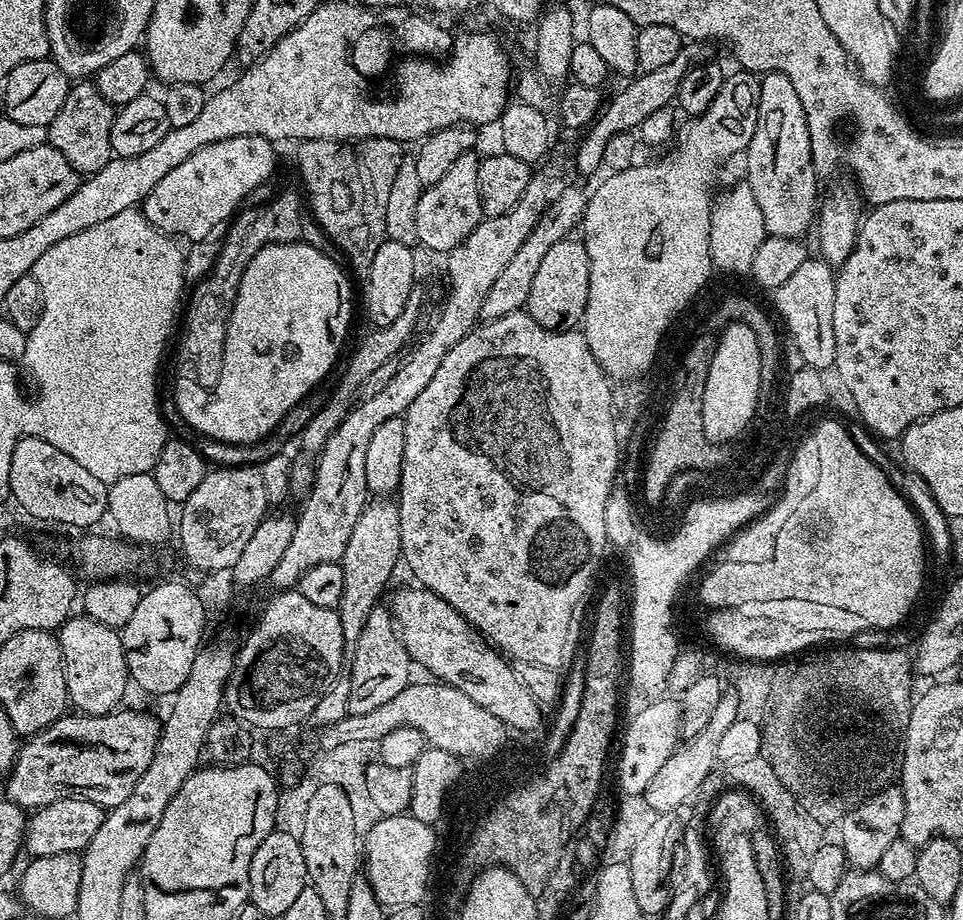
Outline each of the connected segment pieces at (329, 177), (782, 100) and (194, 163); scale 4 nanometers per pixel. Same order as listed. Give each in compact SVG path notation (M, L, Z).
M371 136L369 140L351 142L301 140L295 148L296 164L300 167L301 178L304 179L306 204L307 207L308 204L312 207L313 218L320 223L321 230L340 247L341 254L348 259L347 267L353 273L356 271L366 274L374 263L374 254L378 254L378 246L382 246L386 239L386 202L389 201L394 176L406 157L405 145L399 140Z
M765 72L759 81L760 109L754 138L750 138L746 149L746 183L762 210L767 235L799 240L807 237L807 232L809 235L818 216L818 177L812 161L806 110L802 110L802 102L794 91L794 82L790 82L786 74Z
M235 136L190 154L182 166L174 166L174 170L170 170L170 174L166 174L166 178L162 178L154 190L150 190L142 205L144 216L158 231L166 232L173 238L185 236L186 241L193 242L213 235L220 223L223 225L237 215L238 209L245 203L244 196L250 195L255 188L262 187L271 178L276 168L276 152L272 148L275 148L273 141L264 136Z

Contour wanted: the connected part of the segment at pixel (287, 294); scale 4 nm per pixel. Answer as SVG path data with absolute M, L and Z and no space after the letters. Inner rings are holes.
M297 242L294 244L271 244L254 258L246 266L242 274L242 282L238 286L236 301L230 314L230 322L226 330L226 350L222 358L222 374L218 382L212 389L198 388L195 386L184 386L176 392L176 408L180 411L180 416L196 432L201 432L204 436L213 436L211 439L225 444L250 444L254 440L263 440L269 432L272 432L278 422L291 410L295 404L304 399L317 384L323 384L329 379L328 371L332 368L332 363L336 360L336 355L340 352L340 347L344 344L344 339L348 336L348 323L352 320L352 288L348 285L349 273L343 267L339 268L330 257L324 252L319 252L312 244Z

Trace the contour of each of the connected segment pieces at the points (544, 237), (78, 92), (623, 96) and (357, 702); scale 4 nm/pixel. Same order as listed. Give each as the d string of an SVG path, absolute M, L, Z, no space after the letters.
M565 186L560 192L555 193L554 199L542 214L542 218L538 218L534 230L530 230L526 242L518 246L518 254L510 258L510 263L502 269L502 274L498 274L494 286L490 286L486 298L482 301L479 317L481 321L497 320L511 312L521 311L527 305L530 298L530 286L534 283L534 274L543 256L549 252L550 246L554 246L554 242L562 242L569 234L575 233L572 232L575 228L577 231L578 225L584 219L588 198L587 191L583 192L582 189L572 188L572 186Z
M73 83L69 87L66 102L62 102L62 110L58 110L54 122L47 127L48 143L59 150L62 158L66 158L66 162L70 162L76 172L91 174L102 170L102 166L114 158L110 146L113 115L114 105L98 94L95 83Z
M692 42L681 51L674 62L660 67L659 70L640 72L635 78L629 79L628 84L612 101L607 101L600 115L592 121L590 127L583 133L584 138L576 148L576 160L574 156L574 168L584 176L592 176L602 168L602 150L606 150L606 142L619 132L632 132L639 129L640 124L654 114L654 110L662 110L669 107L676 99L676 93L680 90L682 78L686 78L689 68L703 64L709 59L708 52L703 43Z
M377 606L370 618L366 618L366 626L362 626L358 642L350 649L350 667L350 716L366 714L369 710L383 706L409 684L411 676L408 675L414 671L414 665L408 657L408 651L402 646L400 634L396 631L391 611L387 607Z

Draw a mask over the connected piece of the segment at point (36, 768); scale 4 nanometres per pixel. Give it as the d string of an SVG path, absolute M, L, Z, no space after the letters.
M124 711L109 712L107 716L65 714L39 735L25 739L12 771L6 777L8 801L25 810L45 808L50 802L62 798L82 798L86 802L101 804L106 810L126 802L134 786L138 786L138 778L142 778L146 766L150 766L150 758L154 758L162 724L148 712Z

